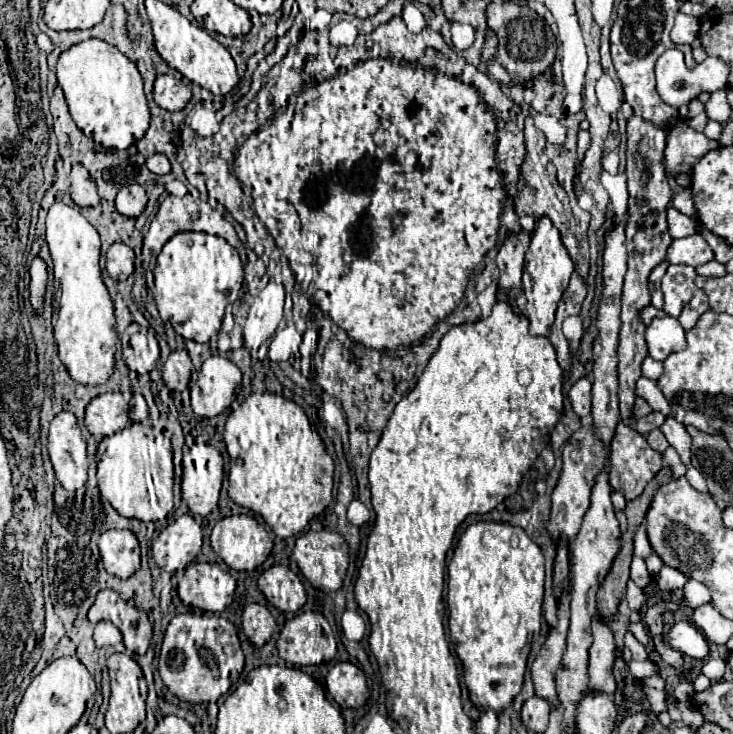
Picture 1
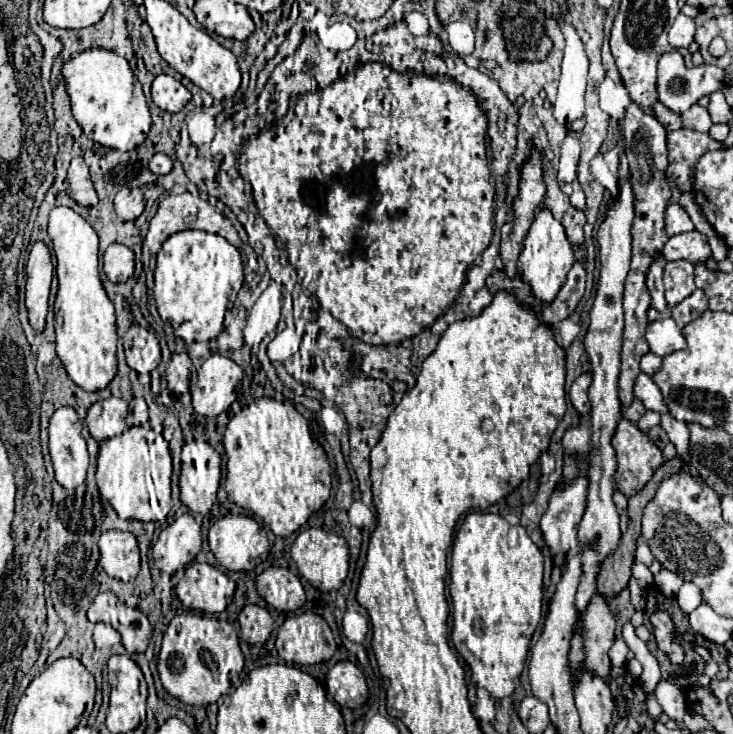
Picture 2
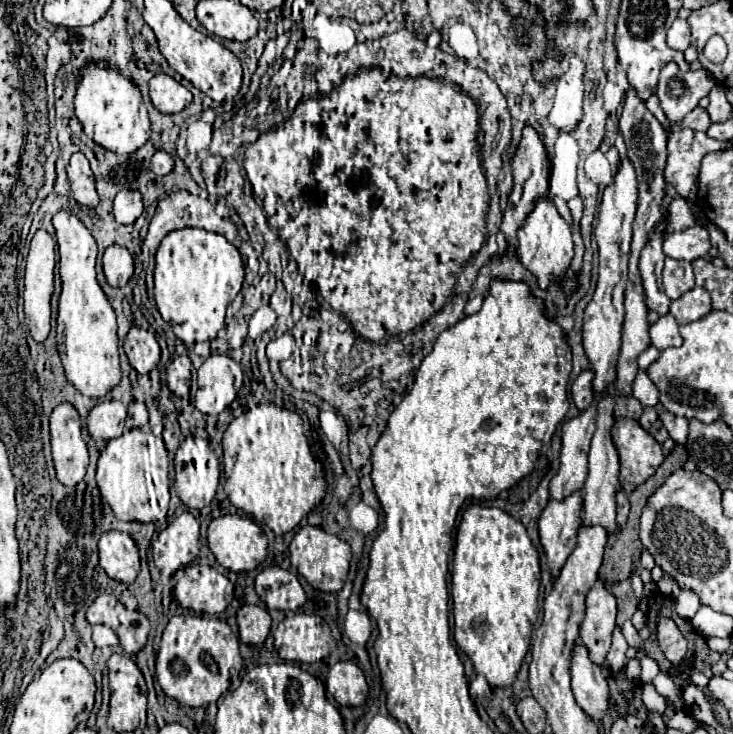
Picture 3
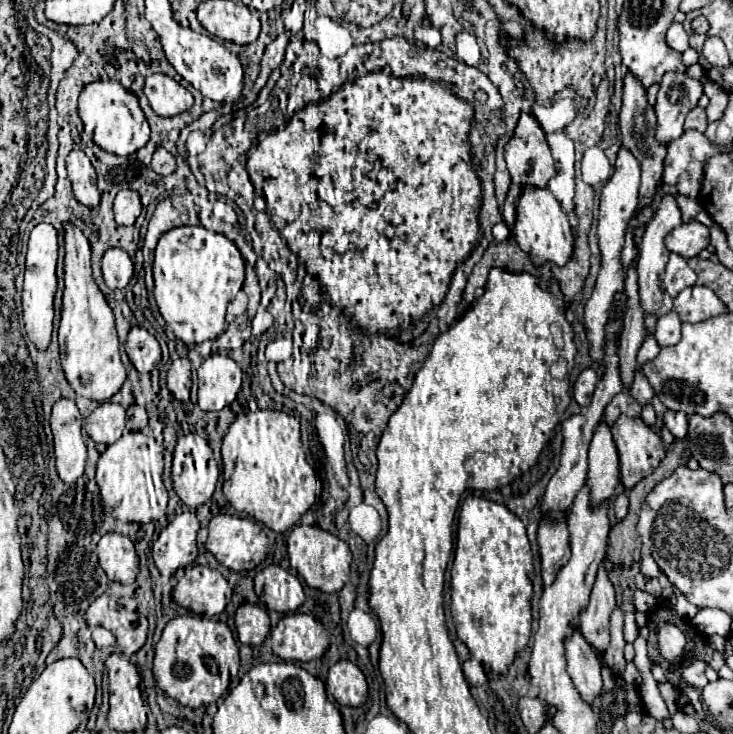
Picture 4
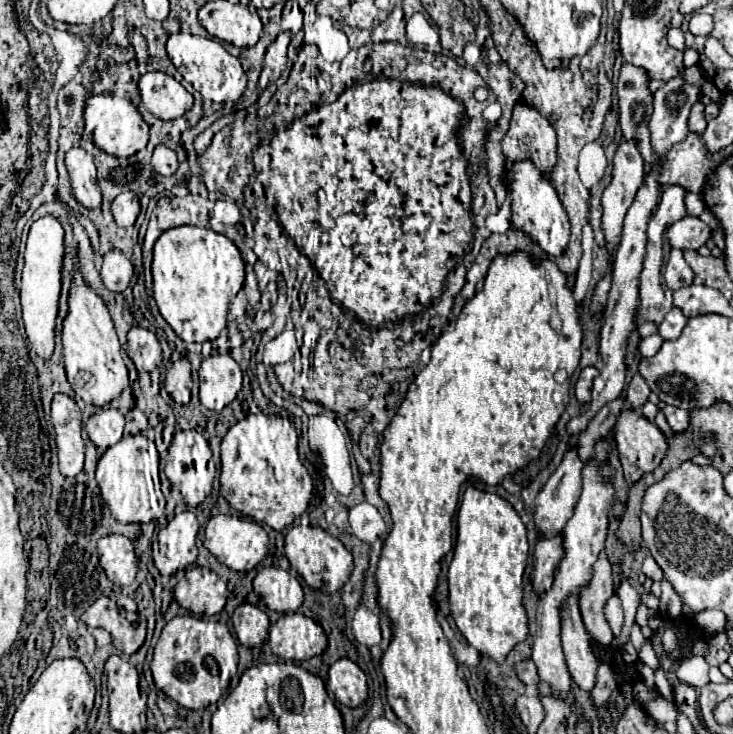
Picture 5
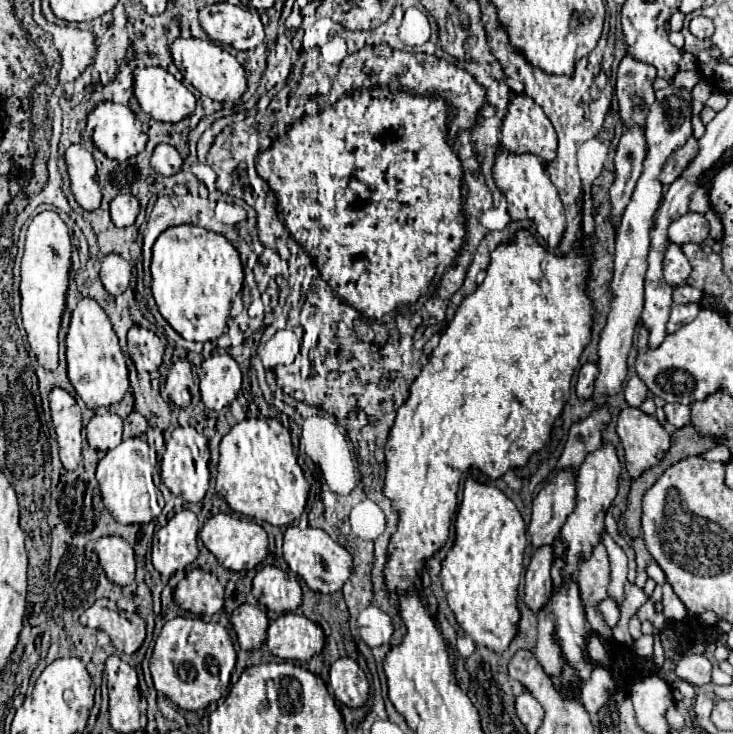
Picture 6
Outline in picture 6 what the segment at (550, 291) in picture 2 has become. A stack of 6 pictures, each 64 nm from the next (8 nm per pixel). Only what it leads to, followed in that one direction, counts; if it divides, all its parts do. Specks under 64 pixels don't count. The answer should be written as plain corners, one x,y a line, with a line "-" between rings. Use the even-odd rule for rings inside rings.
500,152
494,164
494,180
496,186
502,190
502,194
508,200
508,214
512,220
532,220
536,232
540,234
540,238
544,238
544,244
550,250
556,250
562,242
564,230
566,230
566,214
564,214
564,206
558,198
556,186
550,182
546,168
542,166
538,156
532,154
508,154

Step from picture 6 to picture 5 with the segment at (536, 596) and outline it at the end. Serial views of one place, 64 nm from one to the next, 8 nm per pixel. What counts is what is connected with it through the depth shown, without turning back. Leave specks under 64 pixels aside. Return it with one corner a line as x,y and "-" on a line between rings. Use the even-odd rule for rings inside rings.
562,534
552,538
538,536
538,544
534,548
534,572
530,574
534,590
540,594
548,590
554,582
554,572
564,558
564,540

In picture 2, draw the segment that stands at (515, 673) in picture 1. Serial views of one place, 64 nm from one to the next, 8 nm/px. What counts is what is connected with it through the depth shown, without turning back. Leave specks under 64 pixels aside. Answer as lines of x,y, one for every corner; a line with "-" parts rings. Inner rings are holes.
468,514
464,524
460,526
454,546
452,546
452,562
450,562
450,598
452,598
452,618
454,618
454,626
452,626
452,644
456,646
458,654
466,660
466,664
472,670
472,684
478,688
484,688
490,698
494,702
510,696
518,686
520,686
520,674
524,670
524,662
528,656
528,648
530,648
530,640
532,634
536,632
536,626
542,618
542,552
538,550
538,546
528,538
526,530
518,526
518,544
514,548
508,546
508,532
510,532
510,524
500,516
500,514

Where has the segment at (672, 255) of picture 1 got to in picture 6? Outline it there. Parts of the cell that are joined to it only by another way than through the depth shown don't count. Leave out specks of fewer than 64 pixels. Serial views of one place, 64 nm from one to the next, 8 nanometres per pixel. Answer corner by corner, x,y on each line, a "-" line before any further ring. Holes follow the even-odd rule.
688,212
682,218
674,220
668,228
668,238
670,242
684,246
684,244
704,244
708,238
708,222
702,214

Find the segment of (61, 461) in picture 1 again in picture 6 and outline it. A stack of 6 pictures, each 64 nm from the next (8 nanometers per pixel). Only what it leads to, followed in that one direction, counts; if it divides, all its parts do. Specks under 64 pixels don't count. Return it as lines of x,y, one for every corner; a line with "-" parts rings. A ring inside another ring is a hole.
54,388
50,392
50,410
52,410
52,424
58,436
60,460
66,470
76,470
82,462
82,414
76,400
60,390

